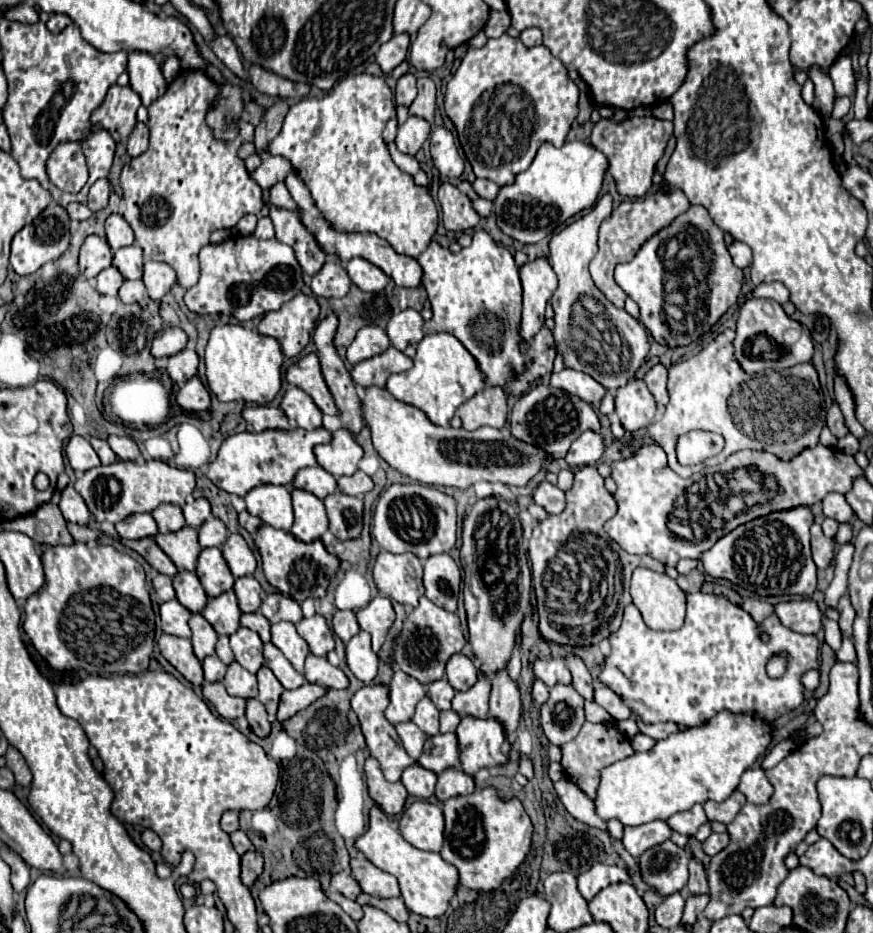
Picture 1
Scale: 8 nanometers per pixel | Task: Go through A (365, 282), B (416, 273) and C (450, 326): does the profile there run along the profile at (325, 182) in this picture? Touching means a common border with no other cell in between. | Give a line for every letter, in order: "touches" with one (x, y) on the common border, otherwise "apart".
A: apart
B: touches (347, 232)
C: touches (424, 250)

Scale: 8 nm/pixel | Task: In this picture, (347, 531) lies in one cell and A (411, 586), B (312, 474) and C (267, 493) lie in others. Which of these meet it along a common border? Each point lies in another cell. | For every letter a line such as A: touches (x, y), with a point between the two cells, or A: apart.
A: apart
B: touches (330, 493)
C: apart

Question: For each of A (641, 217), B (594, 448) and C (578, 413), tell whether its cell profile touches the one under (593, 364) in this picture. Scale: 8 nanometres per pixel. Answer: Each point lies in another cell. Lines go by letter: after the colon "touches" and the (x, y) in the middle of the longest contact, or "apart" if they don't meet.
A: touches (590, 262)
B: apart
C: apart

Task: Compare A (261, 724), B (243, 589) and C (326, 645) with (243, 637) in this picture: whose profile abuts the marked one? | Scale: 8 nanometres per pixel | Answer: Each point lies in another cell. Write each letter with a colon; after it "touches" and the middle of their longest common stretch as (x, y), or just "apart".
A: apart
B: apart
C: apart

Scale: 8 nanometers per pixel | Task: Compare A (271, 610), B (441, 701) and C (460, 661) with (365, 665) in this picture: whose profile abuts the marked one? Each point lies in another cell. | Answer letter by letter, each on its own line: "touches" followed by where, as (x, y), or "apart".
A: apart
B: apart
C: apart

